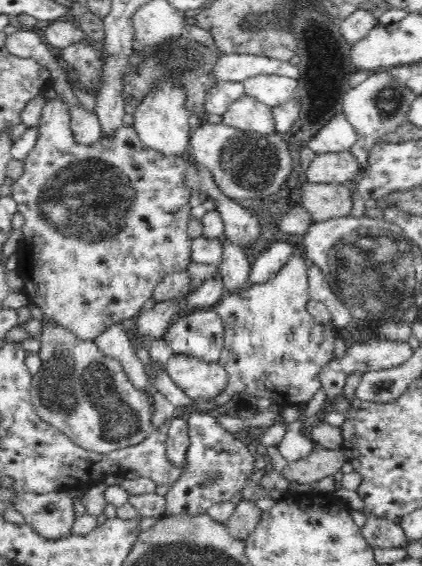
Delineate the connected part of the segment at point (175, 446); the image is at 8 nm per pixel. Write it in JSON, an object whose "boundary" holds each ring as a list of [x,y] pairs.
{"boundary":[[[193,401],[192,404],[181,410],[177,417],[170,421],[167,440],[167,461],[181,467],[186,462],[186,454],[188,452],[189,441],[189,416],[193,413],[201,413],[206,411],[209,403],[205,401]]]}

